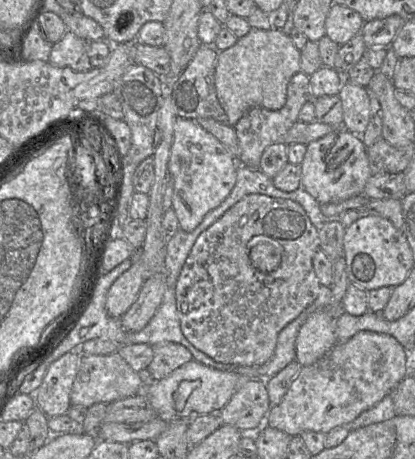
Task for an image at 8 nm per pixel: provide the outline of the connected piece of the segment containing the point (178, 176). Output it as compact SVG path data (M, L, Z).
M176 118L168 170L174 182L172 208L180 229L185 232L193 231L209 211L226 199L236 183L237 167L237 159L197 121Z

